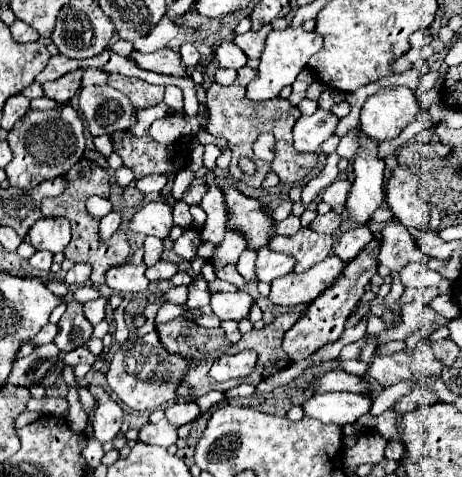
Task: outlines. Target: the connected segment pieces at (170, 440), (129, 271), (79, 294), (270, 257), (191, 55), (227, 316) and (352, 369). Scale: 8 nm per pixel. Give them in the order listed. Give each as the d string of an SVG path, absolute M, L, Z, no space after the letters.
M162 418L156 424L142 426L138 440L146 442L146 444L158 444L158 446L168 448L168 446L176 444L176 440L178 440L178 428L172 426L166 418Z
M122 264L114 266L106 272L106 286L116 290L118 294L138 294L144 292L148 286L148 278L144 276L146 264L132 266L132 264Z
M79 287L74 293L74 299L84 304L90 300L95 300L100 296L99 292L92 287Z
M264 248L264 250L258 252L258 258L256 258L256 276L258 276L260 282L270 284L272 280L276 280L280 276L292 274L294 266L296 266L294 256Z
M182 44L180 56L182 56L184 66L196 66L200 62L200 52L194 48L194 44Z
M234 292L234 294L212 294L212 312L220 318L220 320L244 320L250 316L252 306L256 304L256 300L248 294L248 292Z
M344 360L339 366L339 369L346 370L346 372L358 375L363 375L368 368L369 364L358 360Z

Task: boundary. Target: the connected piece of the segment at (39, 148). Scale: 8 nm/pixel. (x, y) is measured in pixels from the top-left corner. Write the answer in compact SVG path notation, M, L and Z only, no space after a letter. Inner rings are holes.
M62 104L54 110L28 110L24 118L8 132L8 144L12 148L12 162L4 168L10 186L28 190L50 178L64 176L84 156L84 122L80 114L70 106Z

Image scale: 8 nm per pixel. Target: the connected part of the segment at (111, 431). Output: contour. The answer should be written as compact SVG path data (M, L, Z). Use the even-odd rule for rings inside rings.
M90 386L88 388L92 392L92 396L98 400L96 410L94 410L94 436L100 442L108 442L112 440L122 426L122 408L116 400L112 400L112 396L100 388L100 386Z

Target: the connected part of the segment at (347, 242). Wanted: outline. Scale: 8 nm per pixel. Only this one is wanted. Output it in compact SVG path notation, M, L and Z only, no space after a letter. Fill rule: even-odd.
M368 226L346 230L346 232L340 236L334 252L336 252L342 260L352 260L352 258L356 258L356 254L360 254L360 252L366 248L366 244L368 244L372 238L374 238L374 236L372 236L372 232L370 232Z

